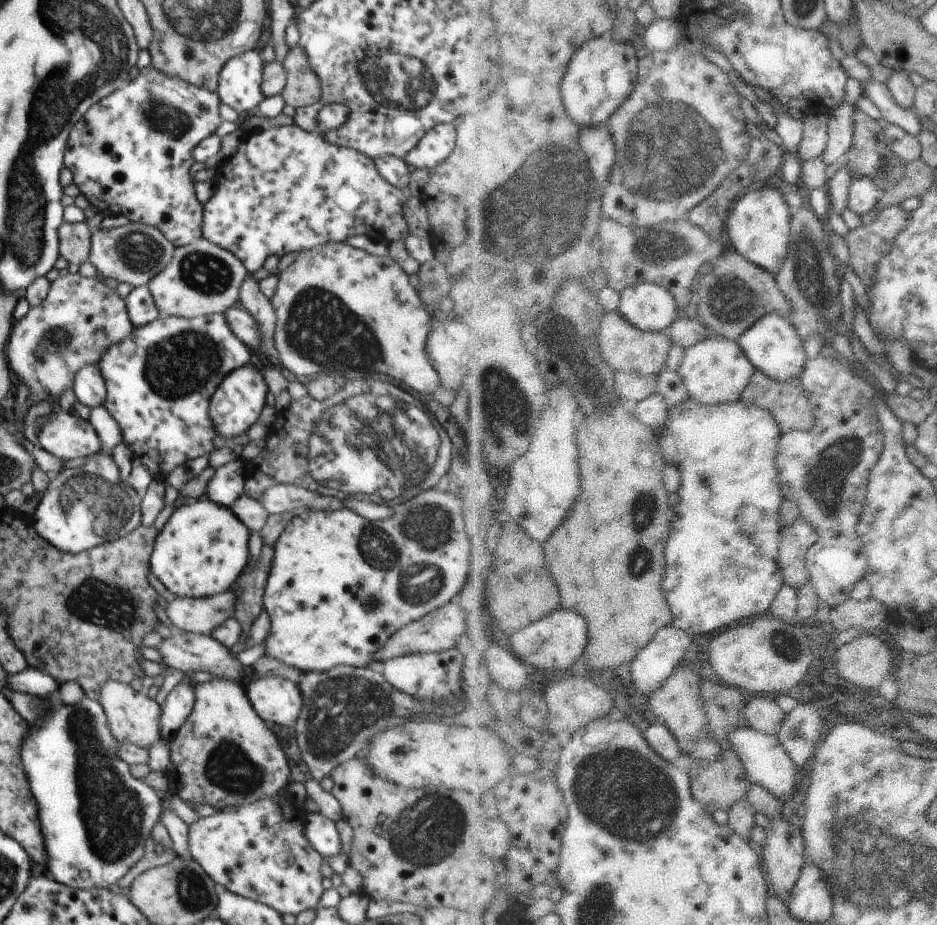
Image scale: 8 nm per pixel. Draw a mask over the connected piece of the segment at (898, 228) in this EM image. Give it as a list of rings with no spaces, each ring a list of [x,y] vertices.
[[[896,205],[887,208],[880,214],[878,220],[870,225],[863,225],[861,228],[850,230],[850,234],[846,237],[852,255],[850,262],[868,290],[874,289],[877,285],[879,265],[893,252],[897,246],[898,237],[907,229],[907,226],[910,226],[912,220],[912,211],[906,211],[902,206]]]

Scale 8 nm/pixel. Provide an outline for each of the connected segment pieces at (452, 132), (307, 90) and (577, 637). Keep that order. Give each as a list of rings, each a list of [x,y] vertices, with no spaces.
[[[453,123],[437,124],[403,159],[414,168],[432,170],[451,155],[456,138],[457,132]]]
[[[294,45],[282,65],[287,76],[281,92],[285,104],[301,108],[318,102],[321,97],[321,80],[312,70],[305,50],[300,45]]]
[[[561,606],[546,618],[512,635],[514,653],[523,661],[547,670],[549,674],[562,671],[569,673],[576,662],[585,660],[588,634],[590,634],[588,624],[589,619],[584,618],[580,612],[568,610]]]

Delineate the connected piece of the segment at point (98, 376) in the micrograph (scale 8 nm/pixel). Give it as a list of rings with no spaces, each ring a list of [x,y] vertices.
[[[99,365],[83,366],[75,374],[73,390],[77,400],[87,408],[103,405],[107,397],[107,388]]]

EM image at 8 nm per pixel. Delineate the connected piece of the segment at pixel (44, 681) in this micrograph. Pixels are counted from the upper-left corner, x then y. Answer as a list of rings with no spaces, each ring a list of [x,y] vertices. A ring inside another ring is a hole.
[[[26,667],[21,673],[8,675],[7,682],[4,686],[24,694],[31,694],[43,699],[48,698],[49,694],[56,692],[59,683],[51,674],[38,670],[34,667]]]

